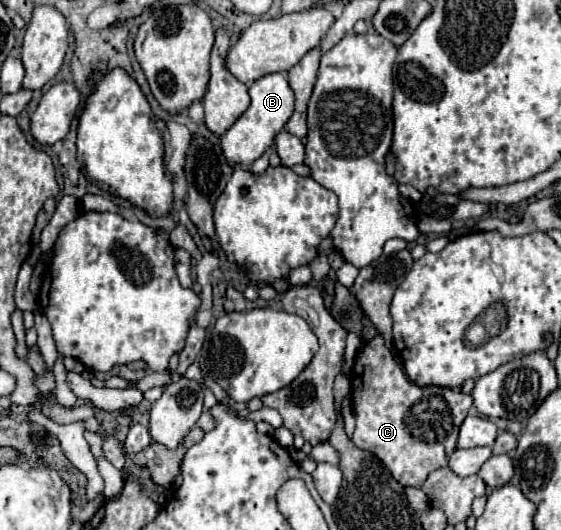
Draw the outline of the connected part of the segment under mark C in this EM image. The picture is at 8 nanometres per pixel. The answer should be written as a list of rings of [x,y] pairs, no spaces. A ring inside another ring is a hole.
[[[380,335],[362,349],[350,383],[350,397],[356,415],[352,441],[360,449],[374,453],[390,469],[396,481],[402,485],[422,487],[422,481],[426,481],[430,471],[448,465],[450,453],[456,449],[458,429],[472,405],[468,393],[434,385],[418,387],[394,361]]]

